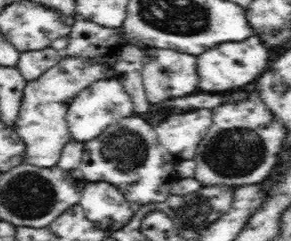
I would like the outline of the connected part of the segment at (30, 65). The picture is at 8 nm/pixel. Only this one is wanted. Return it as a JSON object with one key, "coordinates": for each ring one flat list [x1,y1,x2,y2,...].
{"coordinates":[[47,47,43,50,21,52,16,68,26,81,37,80,43,73,61,60,64,52]]}

